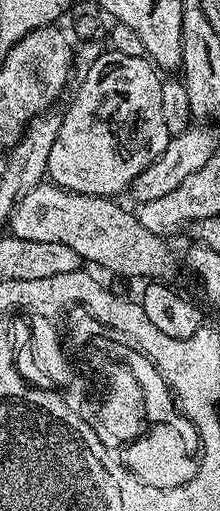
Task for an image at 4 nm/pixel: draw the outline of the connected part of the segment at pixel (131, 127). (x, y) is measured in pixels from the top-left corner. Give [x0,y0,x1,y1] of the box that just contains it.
[47,51,170,198]

